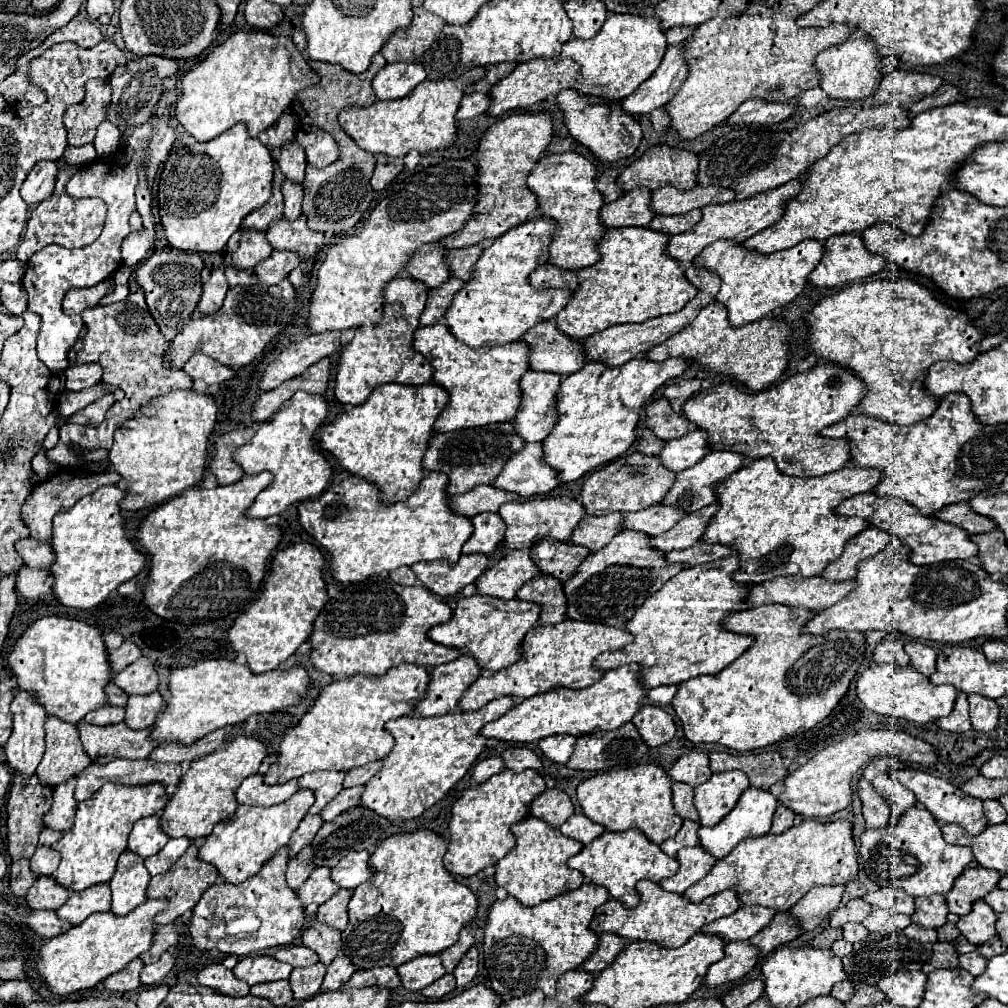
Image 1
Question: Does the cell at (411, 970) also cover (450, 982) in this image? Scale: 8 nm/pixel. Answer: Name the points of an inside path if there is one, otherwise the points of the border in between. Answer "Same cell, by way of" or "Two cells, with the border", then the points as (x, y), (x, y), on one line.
Two cells, with the border (421, 991), (422, 989), (424, 989), (424, 987), (431, 985), (434, 981), (440, 979), (440, 977), (443, 977), (446, 973)

